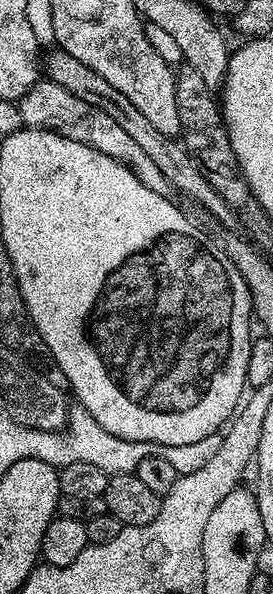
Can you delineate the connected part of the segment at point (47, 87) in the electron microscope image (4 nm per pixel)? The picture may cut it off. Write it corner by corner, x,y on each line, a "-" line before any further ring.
47,80
35,82
30,92
26,92
26,96
20,98
18,105
25,127
54,130
70,140
78,140
78,144
86,144
98,152
106,152
106,156
130,167
134,176
138,176
138,180
142,180
142,184
146,184
150,192
158,192
165,196
173,193
173,186
168,183
166,176
162,176
162,171
155,166
154,160
146,156
145,150
123,130
122,124
118,124
114,116
102,112
102,108
94,108
94,104
86,104
86,100
78,100
78,96
74,96
74,92
66,92
62,84
54,84

